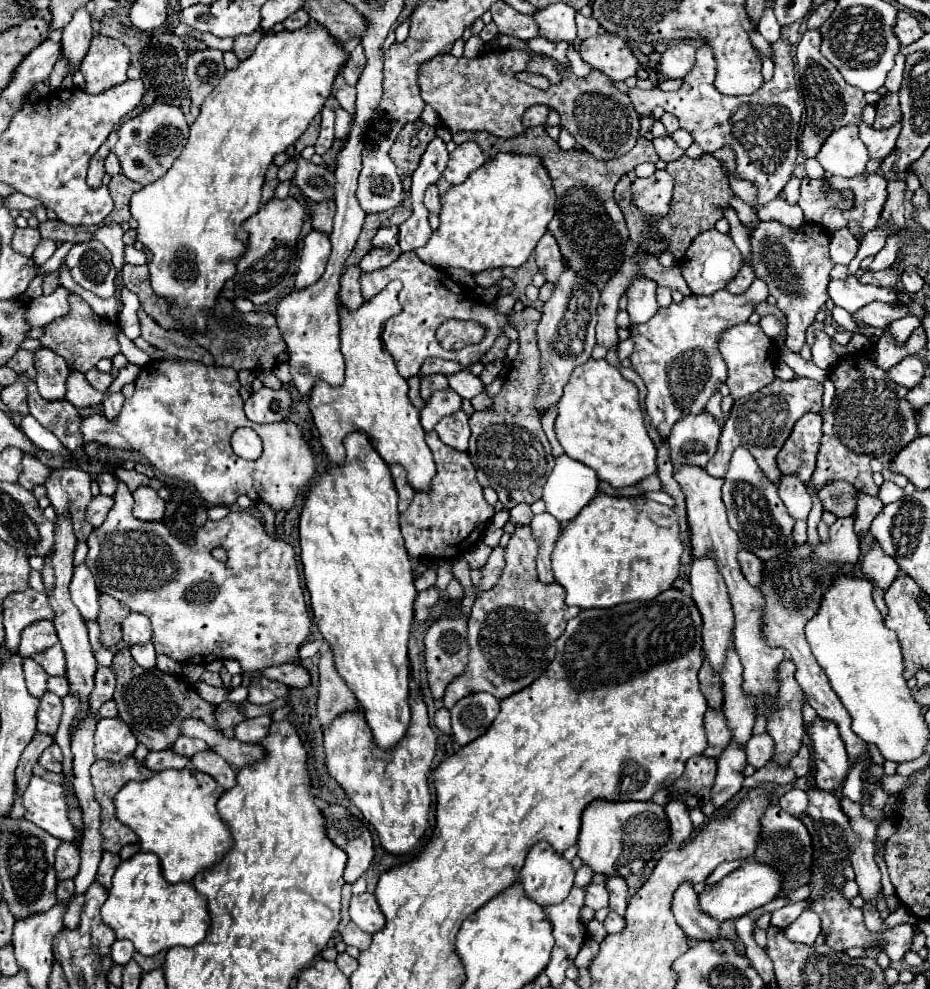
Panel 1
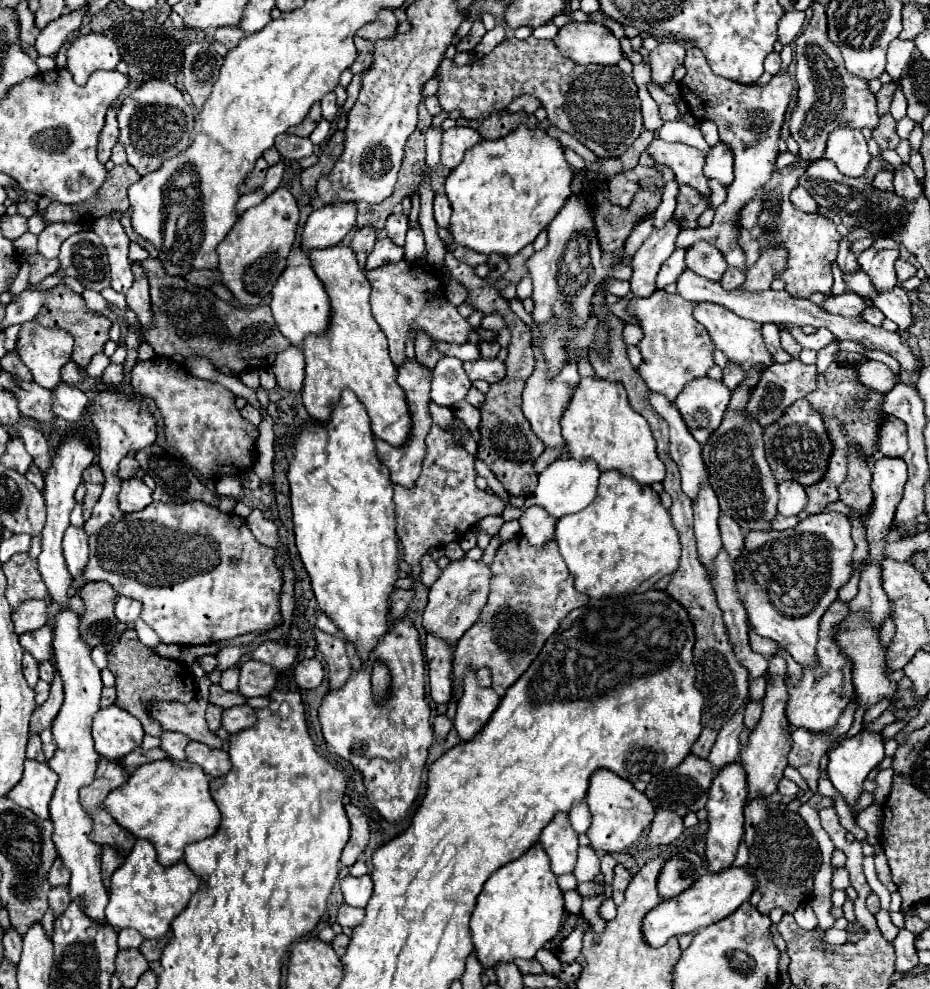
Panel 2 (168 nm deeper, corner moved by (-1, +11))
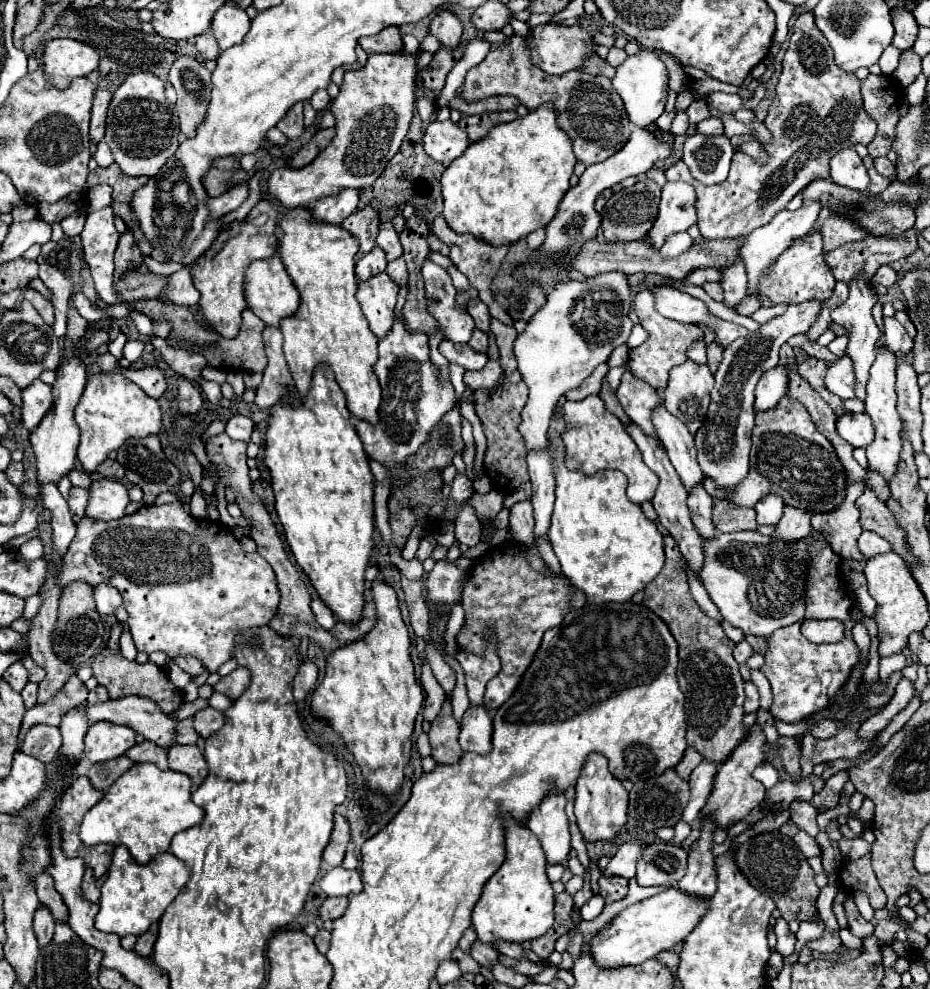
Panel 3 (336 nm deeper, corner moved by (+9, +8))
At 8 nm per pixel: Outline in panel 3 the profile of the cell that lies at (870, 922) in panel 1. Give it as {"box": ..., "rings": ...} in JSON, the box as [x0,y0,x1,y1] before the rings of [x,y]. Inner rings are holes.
{"box":[844,897,874,939],"rings":[[[852,897],[846,899],[844,909],[846,909],[846,915],[848,915],[848,929],[850,929],[856,937],[864,939],[866,935],[872,935],[872,933],[874,933],[874,925],[860,915],[860,911],[858,911],[858,907],[856,907],[856,903],[854,903]]]}

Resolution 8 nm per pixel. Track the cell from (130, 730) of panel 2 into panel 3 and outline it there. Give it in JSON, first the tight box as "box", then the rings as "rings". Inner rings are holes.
{"box":[84,721,136,763],"rings":[[[98,721],[88,727],[88,733],[84,737],[84,755],[86,759],[90,759],[90,763],[116,759],[134,745],[134,737],[136,733],[128,727],[114,725],[110,721]]]}

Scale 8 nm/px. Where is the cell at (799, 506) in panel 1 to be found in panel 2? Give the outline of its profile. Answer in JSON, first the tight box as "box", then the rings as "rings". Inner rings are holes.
{"box":[778,482,806,516],"rings":[[[782,482],[778,486],[778,514],[796,516],[806,506],[806,492],[798,482]]]}

